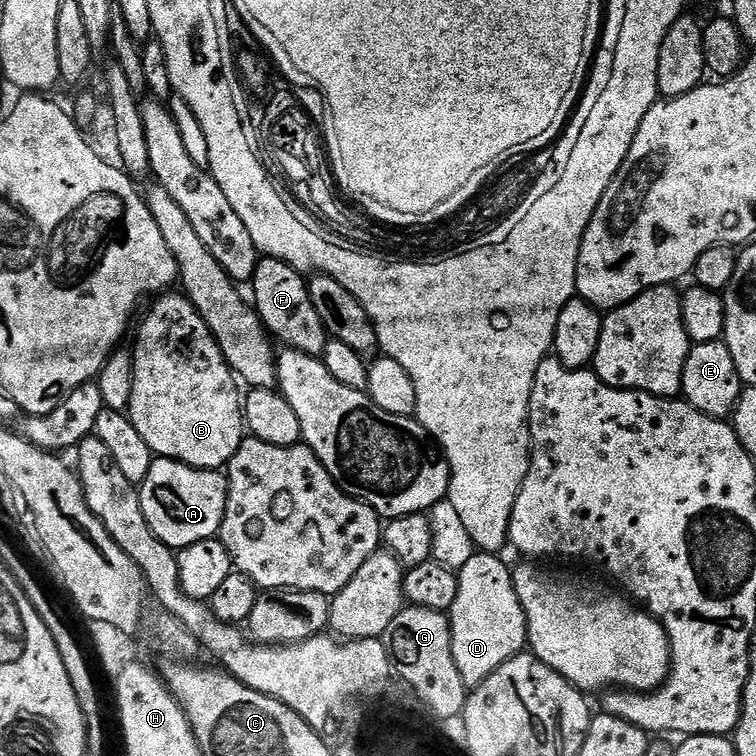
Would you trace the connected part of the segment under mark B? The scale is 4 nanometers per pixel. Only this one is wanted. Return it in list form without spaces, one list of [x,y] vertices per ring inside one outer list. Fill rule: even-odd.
[[[164,294],[140,324],[136,348],[131,349],[134,362],[134,394],[126,415],[134,422],[134,430],[142,434],[146,446],[157,457],[177,460],[192,468],[223,469],[234,458],[238,446],[246,439],[241,385],[226,362],[218,342],[187,296]]]

